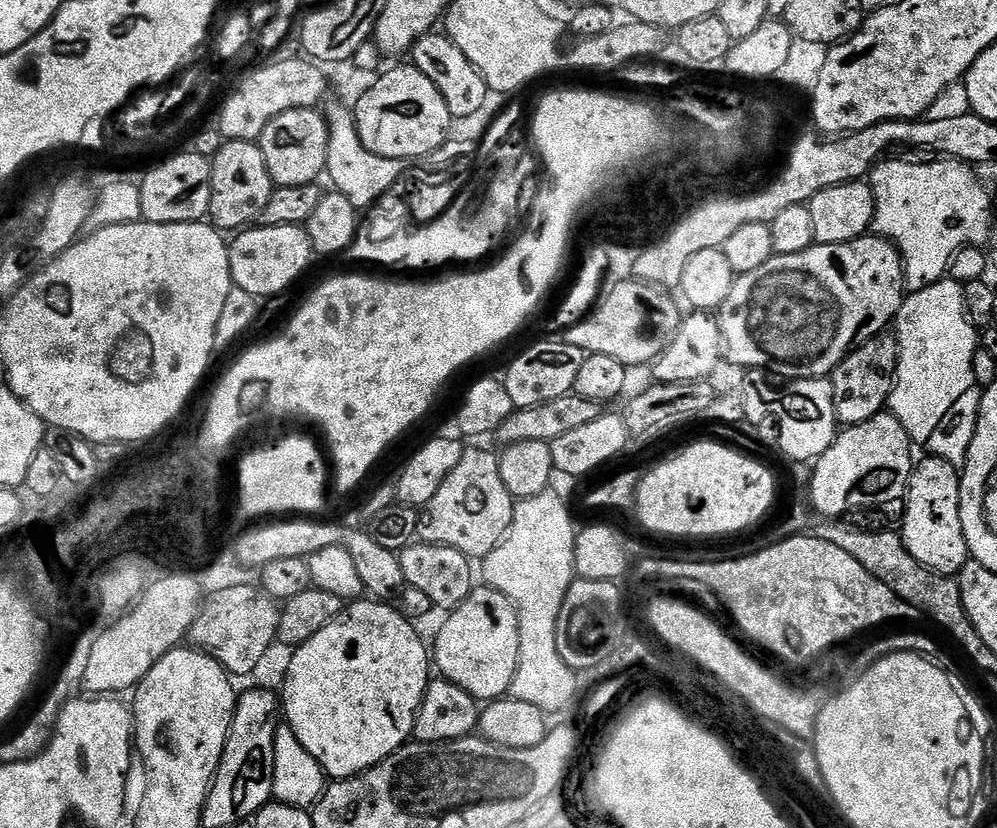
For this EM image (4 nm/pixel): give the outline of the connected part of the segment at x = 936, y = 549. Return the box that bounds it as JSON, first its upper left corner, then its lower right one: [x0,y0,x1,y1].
[902,456,970,577]

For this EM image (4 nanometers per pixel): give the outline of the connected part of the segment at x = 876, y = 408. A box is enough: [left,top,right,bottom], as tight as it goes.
[832,334,900,425]

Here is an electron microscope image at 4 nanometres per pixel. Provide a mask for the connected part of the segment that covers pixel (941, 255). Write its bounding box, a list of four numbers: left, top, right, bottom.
[870,159,976,292]

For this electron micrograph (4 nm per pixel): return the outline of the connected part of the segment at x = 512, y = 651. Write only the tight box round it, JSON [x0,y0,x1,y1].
[434,586,520,702]

